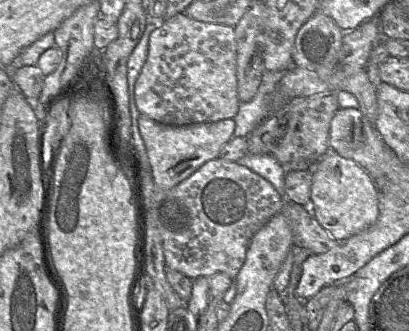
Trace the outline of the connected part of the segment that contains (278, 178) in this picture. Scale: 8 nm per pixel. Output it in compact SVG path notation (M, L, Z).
M246 153L236 161L268 181L281 196L284 193L285 170L271 154L252 155Z

